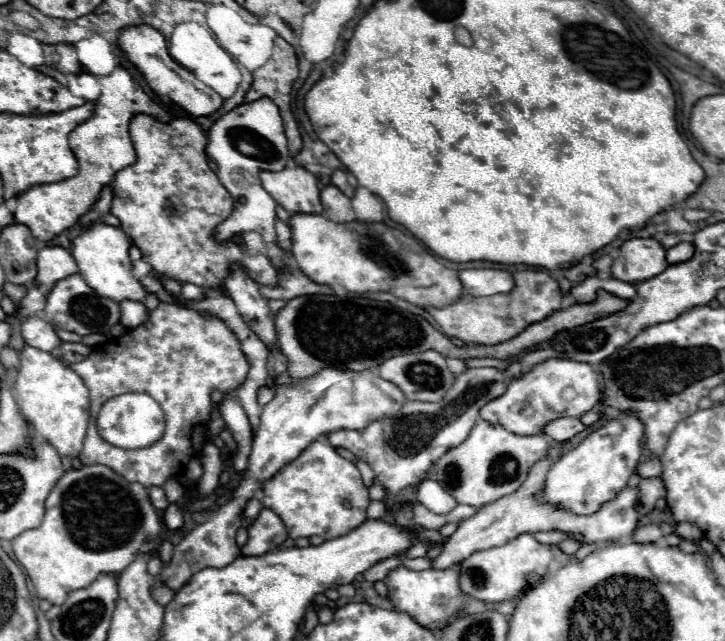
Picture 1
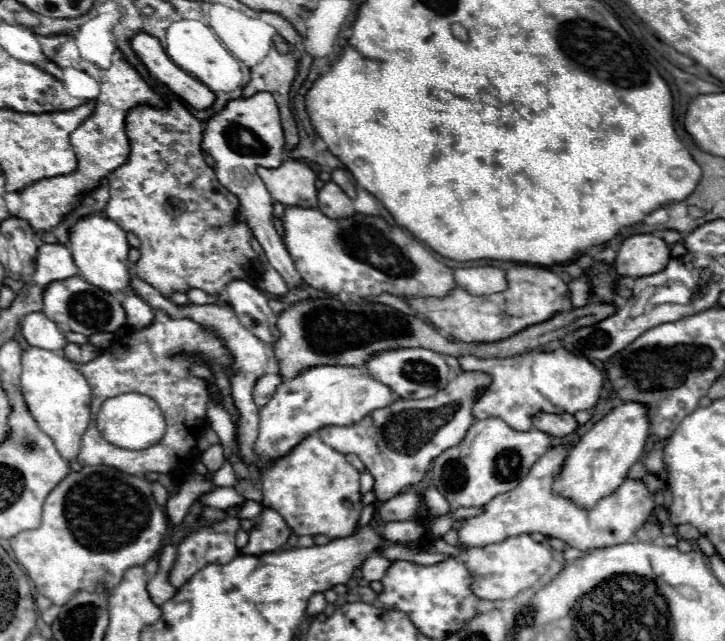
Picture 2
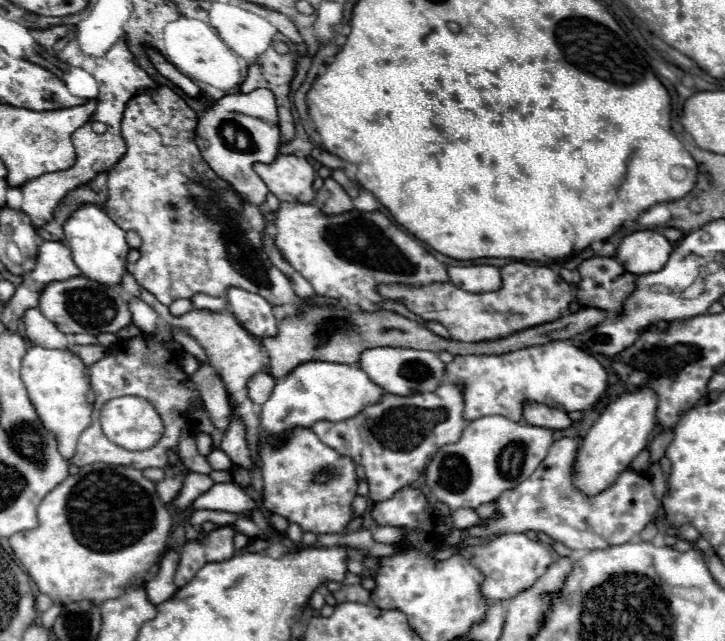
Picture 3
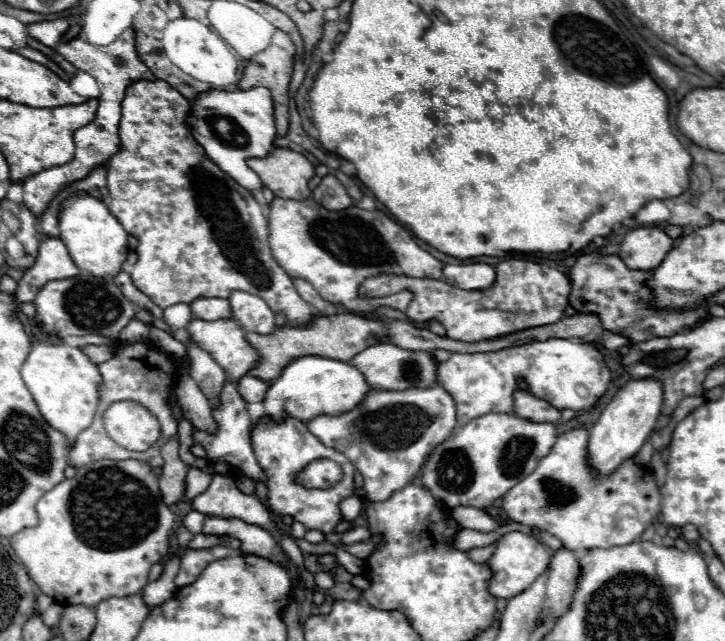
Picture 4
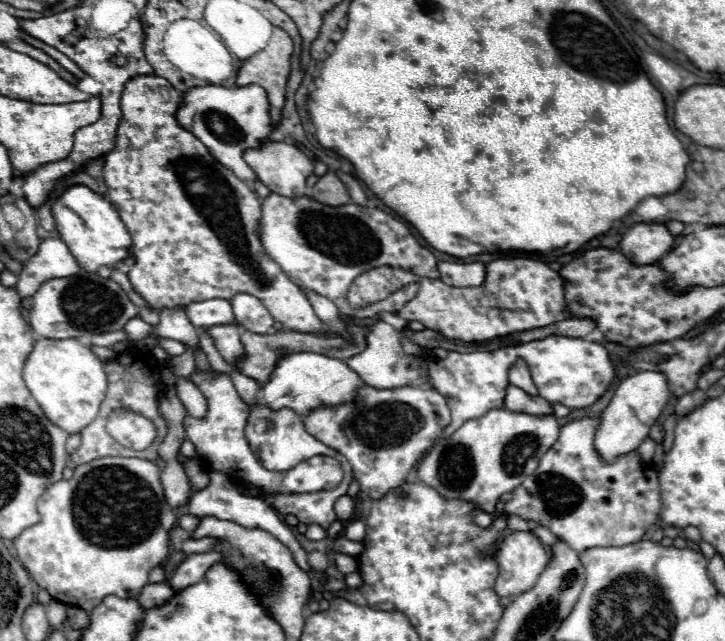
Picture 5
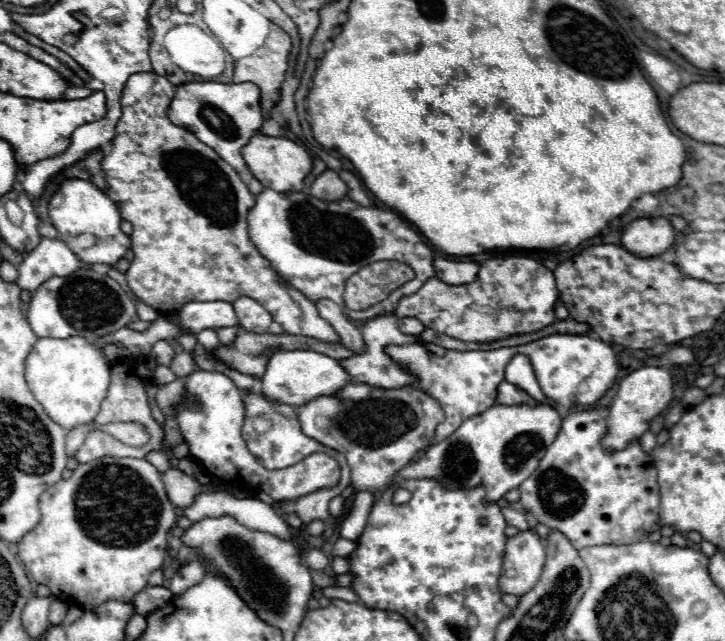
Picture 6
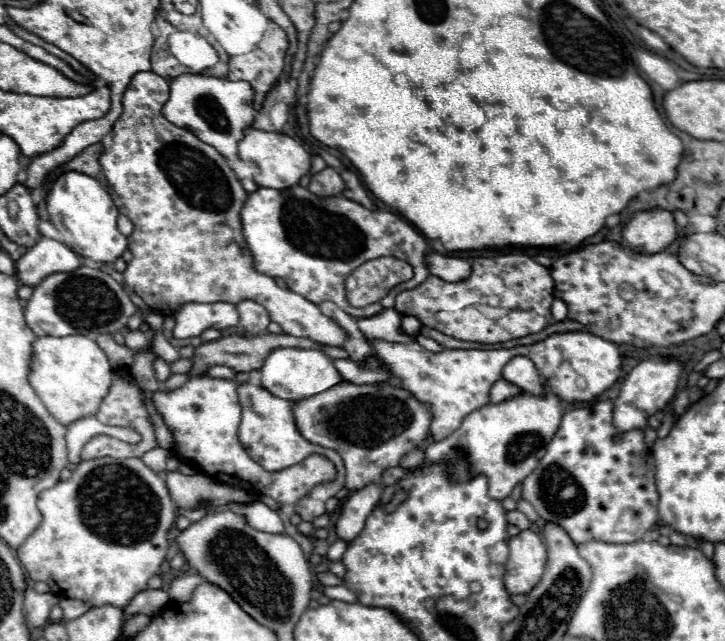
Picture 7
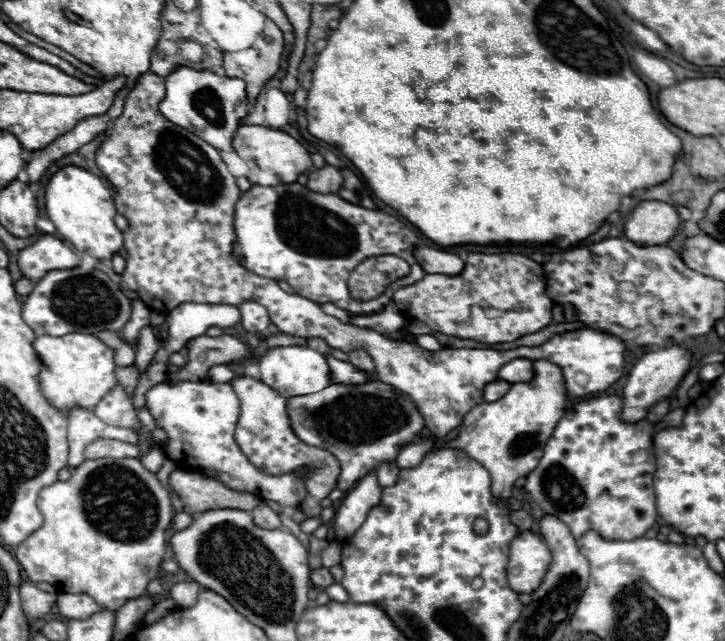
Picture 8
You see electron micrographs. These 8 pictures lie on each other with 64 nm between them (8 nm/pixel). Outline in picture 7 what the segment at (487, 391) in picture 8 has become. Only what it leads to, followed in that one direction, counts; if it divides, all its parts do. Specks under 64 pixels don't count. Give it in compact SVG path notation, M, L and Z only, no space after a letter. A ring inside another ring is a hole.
M498 380L490 390L490 400L494 404L504 402L504 400L510 400L512 396L516 396L516 392L520 392L520 388L516 384L510 384L508 380Z

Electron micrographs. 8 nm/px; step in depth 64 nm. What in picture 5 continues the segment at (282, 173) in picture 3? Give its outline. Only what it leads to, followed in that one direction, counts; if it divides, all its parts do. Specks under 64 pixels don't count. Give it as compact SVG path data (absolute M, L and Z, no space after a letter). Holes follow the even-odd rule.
M266 142L262 148L258 150L246 150L244 152L244 160L246 164L256 172L258 180L268 186L272 192L280 194L280 196L304 196L306 190L306 178L312 174L314 164L312 160L296 146L286 144L286 142Z

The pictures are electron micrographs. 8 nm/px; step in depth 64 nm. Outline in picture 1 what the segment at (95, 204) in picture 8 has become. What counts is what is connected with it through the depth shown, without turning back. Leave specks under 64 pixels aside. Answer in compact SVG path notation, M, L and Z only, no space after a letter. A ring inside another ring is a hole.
M92 224L82 236L74 240L72 256L80 268L80 276L94 292L100 292L100 296L108 296L110 300L116 302L124 302L124 300L144 302L148 290L132 272L128 248L130 248L130 238L120 228L108 224Z

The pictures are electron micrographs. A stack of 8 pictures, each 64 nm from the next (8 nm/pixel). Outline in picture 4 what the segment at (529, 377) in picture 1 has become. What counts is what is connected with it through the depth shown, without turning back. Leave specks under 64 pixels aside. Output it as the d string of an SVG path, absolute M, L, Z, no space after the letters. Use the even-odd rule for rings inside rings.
M552 338L546 342L532 342L524 346L504 348L500 352L486 352L486 354L452 354L450 360L438 364L438 384L442 384L456 400L458 406L458 426L466 424L468 420L480 418L488 412L512 412L512 392L520 388L520 382L526 382L528 392L532 396L540 396L548 400L554 408L564 410L586 410L596 404L596 400L606 392L610 384L610 370L604 364L604 356L592 346L584 342L572 342L564 338Z

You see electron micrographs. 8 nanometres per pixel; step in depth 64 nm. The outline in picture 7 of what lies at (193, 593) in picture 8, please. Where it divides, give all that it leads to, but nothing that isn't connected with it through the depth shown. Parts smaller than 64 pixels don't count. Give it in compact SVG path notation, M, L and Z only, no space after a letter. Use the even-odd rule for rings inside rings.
M188 570L188 572L184 572L182 576L178 576L178 578L170 584L168 594L170 594L170 598L176 600L176 602L184 602L184 600L188 600L188 598L192 596L192 590L194 590L198 584L202 584L202 582L204 582L204 580L200 580L200 576L196 576L196 572Z

